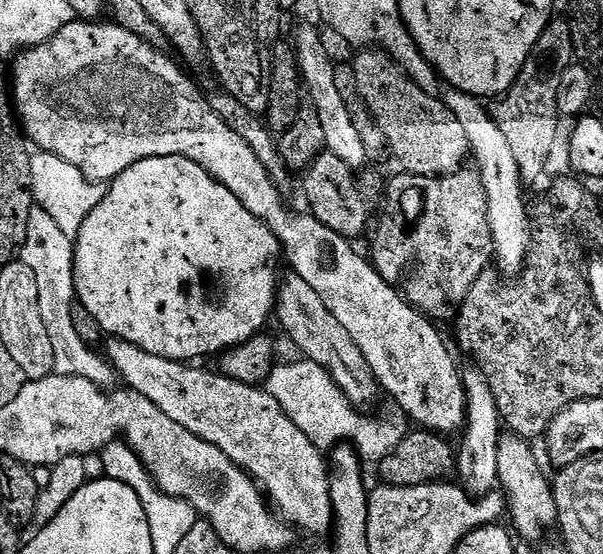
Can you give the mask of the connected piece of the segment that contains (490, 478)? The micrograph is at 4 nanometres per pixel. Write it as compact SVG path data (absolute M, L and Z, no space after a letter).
M463 367L460 375L466 391L466 422L464 438L456 452L456 476L459 485L470 497L478 499L497 489L499 470L499 438L502 435L501 416L496 398L481 368Z

